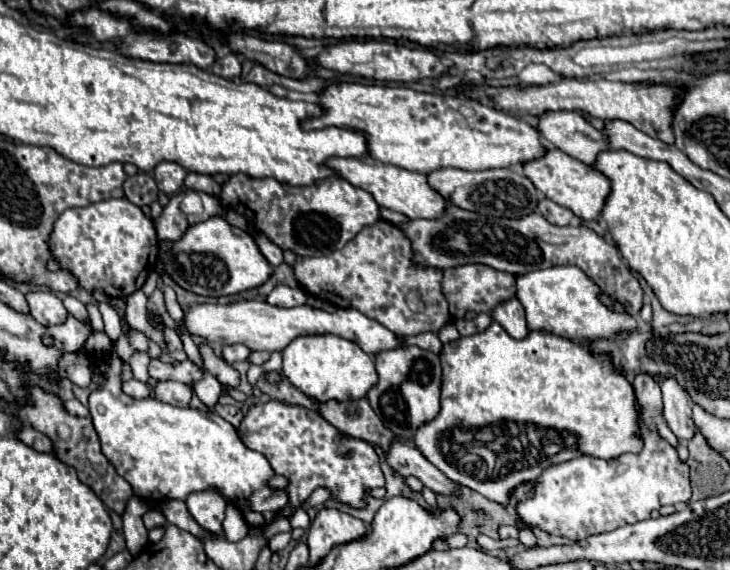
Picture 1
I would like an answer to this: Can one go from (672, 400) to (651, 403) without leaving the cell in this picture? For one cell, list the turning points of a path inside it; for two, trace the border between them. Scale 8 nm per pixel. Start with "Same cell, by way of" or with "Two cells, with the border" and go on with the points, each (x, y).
Two cells, with the border (660, 383), (665, 420), (673, 434), (677, 437), (678, 443), (685, 444)

